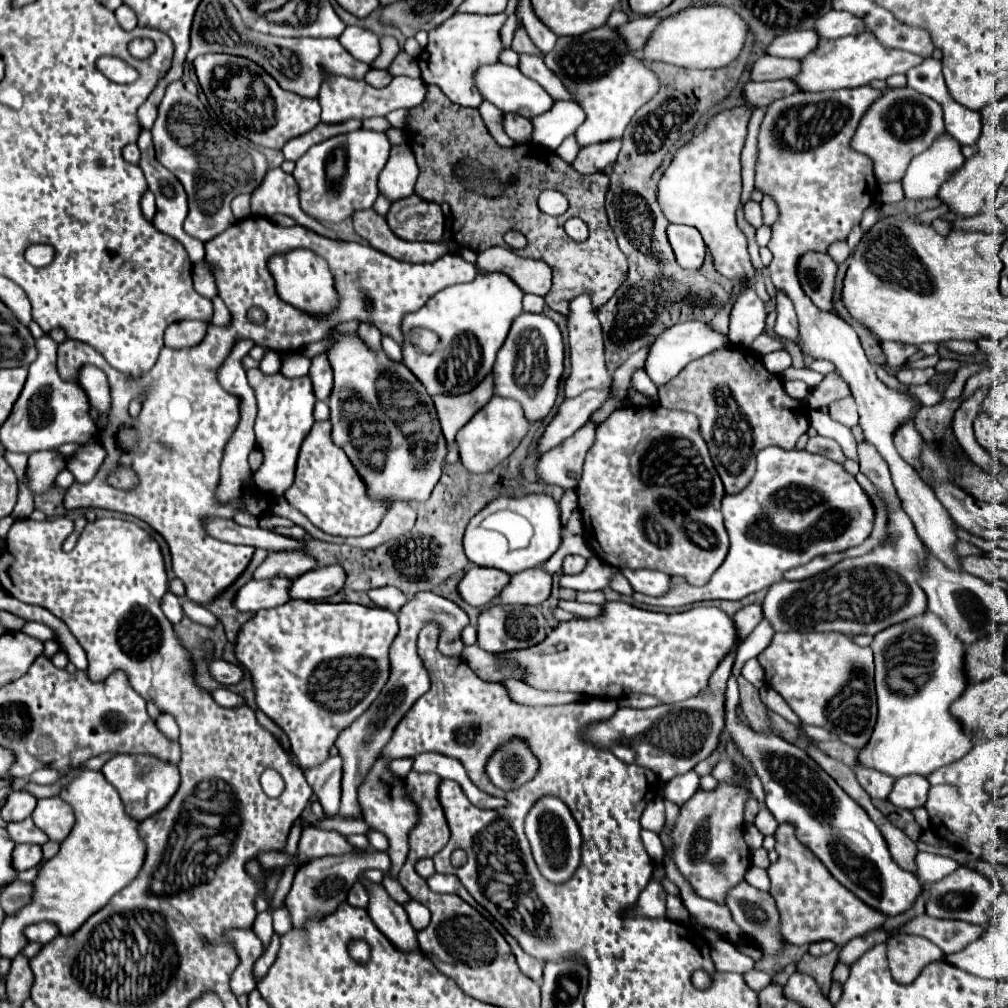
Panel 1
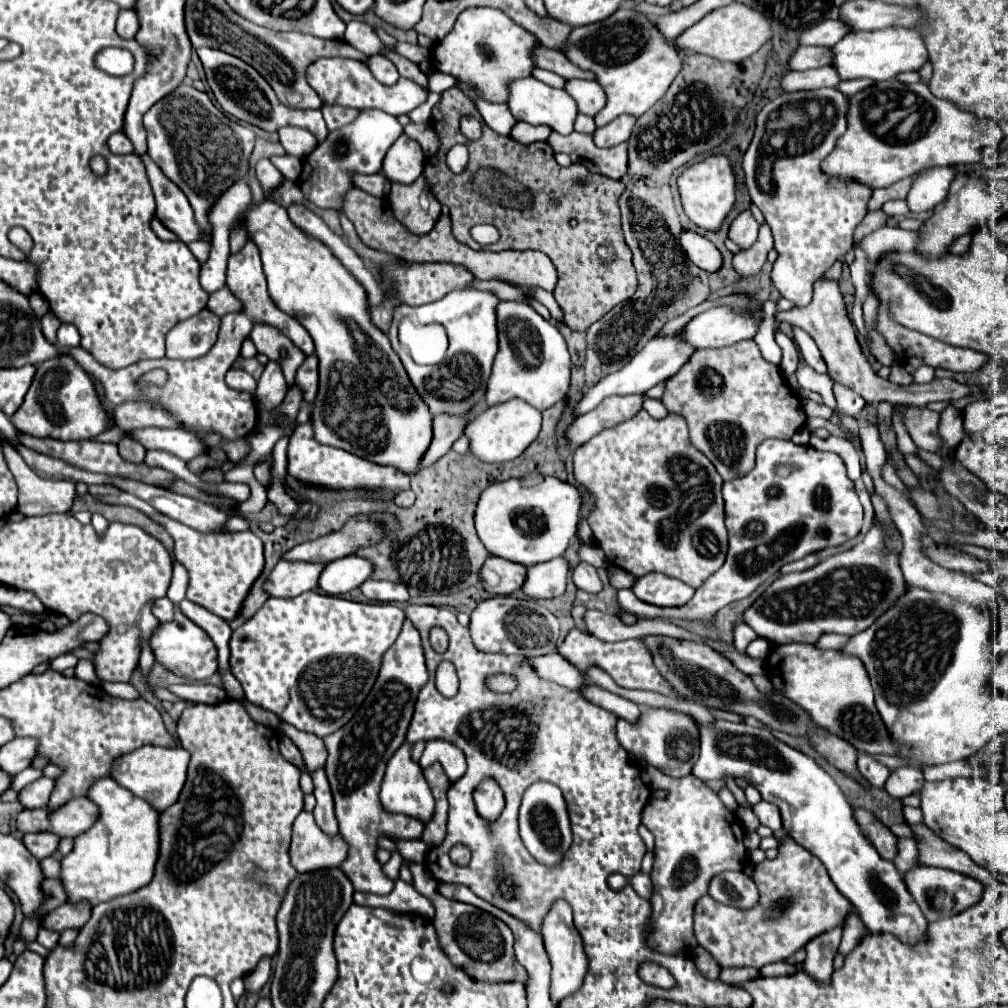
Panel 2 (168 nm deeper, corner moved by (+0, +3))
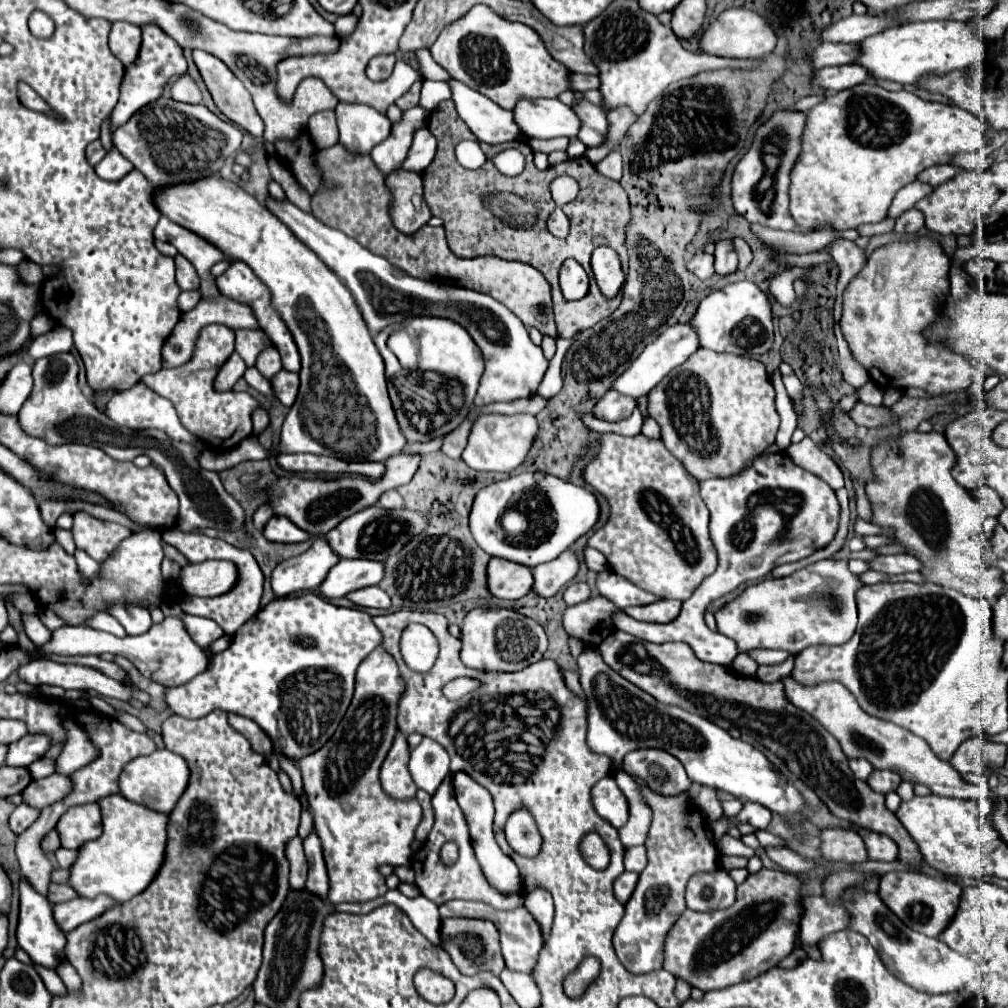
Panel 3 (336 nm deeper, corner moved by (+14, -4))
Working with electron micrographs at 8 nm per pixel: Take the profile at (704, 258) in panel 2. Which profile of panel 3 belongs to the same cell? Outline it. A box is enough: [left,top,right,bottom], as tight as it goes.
[686,252,714,280]

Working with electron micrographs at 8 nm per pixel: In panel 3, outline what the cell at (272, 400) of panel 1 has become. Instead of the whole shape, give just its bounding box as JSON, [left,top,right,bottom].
[264,516,308,542]

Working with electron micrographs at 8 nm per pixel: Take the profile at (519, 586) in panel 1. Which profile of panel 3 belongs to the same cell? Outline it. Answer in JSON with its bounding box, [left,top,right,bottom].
[532,550,578,598]

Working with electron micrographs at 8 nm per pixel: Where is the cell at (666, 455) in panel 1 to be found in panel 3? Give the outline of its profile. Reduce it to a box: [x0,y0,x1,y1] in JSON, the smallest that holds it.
[582,432,716,602]

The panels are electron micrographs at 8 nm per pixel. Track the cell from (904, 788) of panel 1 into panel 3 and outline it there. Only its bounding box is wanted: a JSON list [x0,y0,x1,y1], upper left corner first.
[868,770,902,794]

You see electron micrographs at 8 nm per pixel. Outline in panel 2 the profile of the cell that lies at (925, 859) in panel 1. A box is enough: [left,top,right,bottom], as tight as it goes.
[894,837,918,873]

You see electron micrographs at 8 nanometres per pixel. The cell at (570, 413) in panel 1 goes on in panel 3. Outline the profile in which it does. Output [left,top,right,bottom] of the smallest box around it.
[612,324,698,398]

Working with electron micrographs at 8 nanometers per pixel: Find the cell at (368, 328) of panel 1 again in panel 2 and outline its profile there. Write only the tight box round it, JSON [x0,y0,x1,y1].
[256,159,284,197]

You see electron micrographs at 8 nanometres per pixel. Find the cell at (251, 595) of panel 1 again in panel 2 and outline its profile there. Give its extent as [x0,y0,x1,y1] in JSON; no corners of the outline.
[264,559,324,597]

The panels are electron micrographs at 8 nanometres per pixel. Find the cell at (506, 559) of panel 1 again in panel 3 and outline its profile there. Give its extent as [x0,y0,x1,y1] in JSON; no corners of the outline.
[470,472,600,568]

